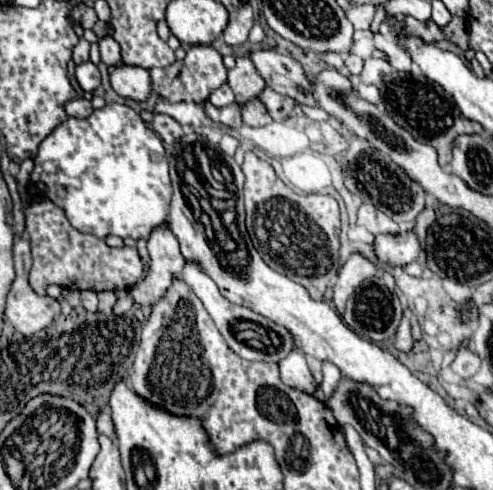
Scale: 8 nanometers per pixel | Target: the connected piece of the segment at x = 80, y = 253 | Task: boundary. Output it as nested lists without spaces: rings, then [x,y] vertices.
[[[30,187],[24,191],[24,217],[26,217],[26,233],[30,239],[32,247],[32,271],[30,271],[30,287],[38,295],[46,295],[46,289],[50,285],[60,285],[64,289],[90,289],[90,291],[122,291],[122,289],[132,289],[140,279],[142,279],[142,261],[138,257],[136,247],[108,247],[102,239],[88,235],[88,233],[78,233],[70,221],[66,219],[66,213],[54,205],[44,193],[38,193]]]

